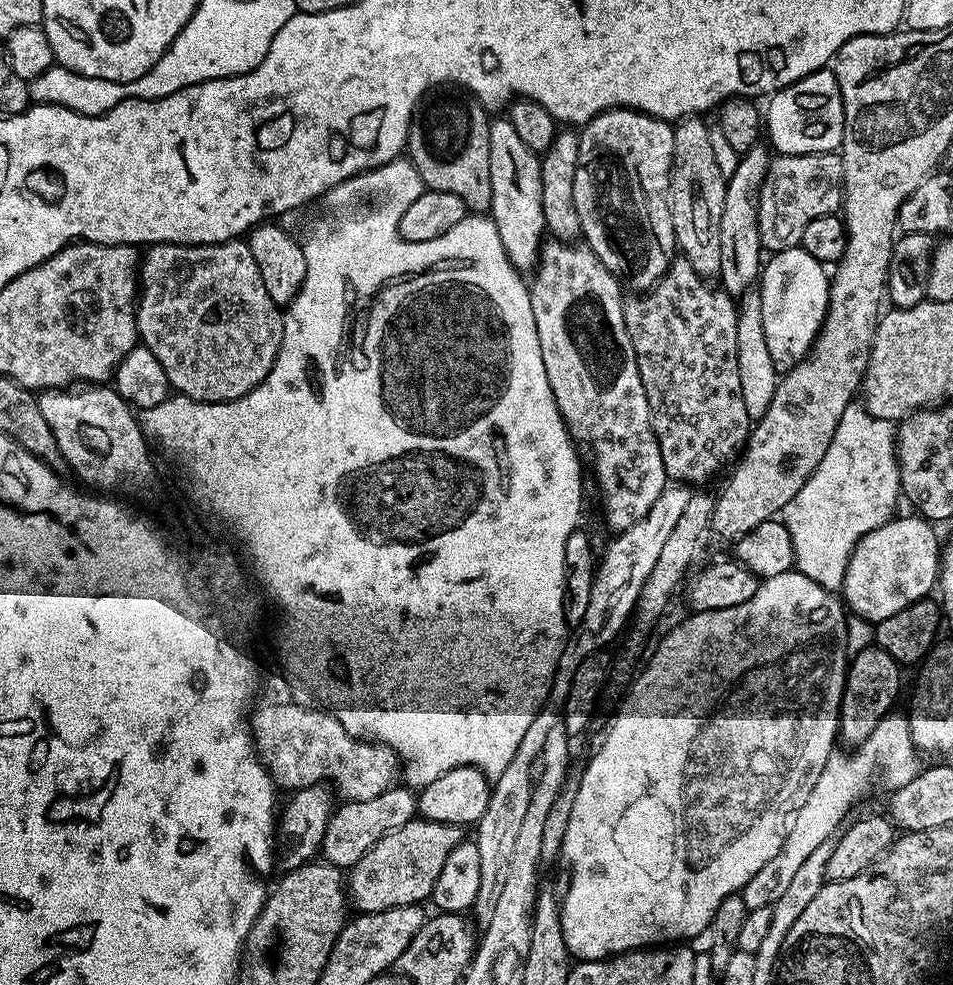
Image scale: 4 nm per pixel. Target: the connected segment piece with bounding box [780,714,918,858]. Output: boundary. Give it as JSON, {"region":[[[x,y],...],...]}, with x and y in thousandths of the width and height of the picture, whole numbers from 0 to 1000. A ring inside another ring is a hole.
{"region":[[[928,726],[921,737],[917,737],[913,747],[895,762],[898,763],[895,768],[873,765],[864,780],[855,785],[846,807],[838,813],[827,838],[827,847],[818,860],[823,869],[848,871],[858,859],[870,856],[878,848],[882,838],[891,831],[890,823],[894,816],[900,815],[910,806],[919,784],[933,784],[940,791],[941,797],[946,797],[961,788],[963,764],[953,740],[954,728],[938,726]]]}

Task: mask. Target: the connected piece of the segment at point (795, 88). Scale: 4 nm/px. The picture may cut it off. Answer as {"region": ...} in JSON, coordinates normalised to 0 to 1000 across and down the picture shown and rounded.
{"region":[[[861,71],[809,94],[804,110],[804,138],[810,141],[809,149],[820,158],[841,158],[855,154],[877,154],[886,145],[886,109],[876,72]]]}

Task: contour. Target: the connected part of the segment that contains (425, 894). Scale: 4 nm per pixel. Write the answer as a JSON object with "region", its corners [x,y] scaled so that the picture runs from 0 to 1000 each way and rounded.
{"region":[[[433,830],[412,845],[406,845],[364,886],[363,906],[368,917],[373,921],[375,918],[379,927],[400,926],[427,918],[444,919],[452,911],[472,863],[485,856],[483,845],[477,837],[444,830]]]}

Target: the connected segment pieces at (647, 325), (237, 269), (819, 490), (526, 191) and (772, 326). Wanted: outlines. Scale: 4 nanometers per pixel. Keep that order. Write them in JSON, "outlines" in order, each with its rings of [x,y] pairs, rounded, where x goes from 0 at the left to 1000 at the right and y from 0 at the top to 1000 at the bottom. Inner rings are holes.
{"outlines":[[[[717,262],[706,263],[697,281],[687,290],[680,293],[679,296],[660,299],[655,305],[655,326],[659,328],[659,338],[663,344],[665,359],[669,368],[669,380],[674,384],[674,392],[678,396],[678,404],[682,412],[684,436],[690,445],[690,453],[695,457],[695,469],[702,488],[712,489],[719,493],[742,492],[739,490],[742,487],[749,486],[760,474],[763,476],[780,460],[781,452],[785,450],[787,427],[783,416],[783,408],[779,408],[779,388],[774,385],[773,316],[773,306],[765,301],[759,291],[752,290],[746,283],[731,278],[728,272],[724,270],[724,266]]],[[[255,243],[238,244],[235,248],[220,248],[217,250],[194,250],[192,247],[161,248],[150,257],[149,267],[145,272],[145,308],[143,315],[142,340],[146,348],[166,363],[168,376],[173,387],[176,386],[185,393],[184,397],[190,402],[197,402],[201,406],[210,406],[213,410],[231,410],[234,406],[249,406],[262,396],[267,396],[283,380],[298,342],[298,322],[295,314],[279,298],[279,290],[275,286],[275,278],[271,278],[271,266],[267,266],[264,256]]],[[[906,409],[890,414],[875,437],[871,457],[821,521],[821,531],[833,554],[834,580],[846,583],[867,600],[880,602],[898,551],[941,519],[943,475],[940,435],[913,421]]],[[[525,120],[525,122],[517,121],[515,123],[512,135],[514,136],[514,193],[516,194],[516,210],[514,212],[514,221],[520,227],[523,234],[523,242],[527,244],[527,254],[531,256],[531,262],[537,271],[546,278],[557,277],[561,273],[567,262],[567,249],[569,241],[572,239],[573,232],[571,229],[571,218],[569,217],[569,181],[567,180],[567,158],[556,151],[548,144],[548,140],[544,140],[544,136],[539,132],[539,128],[532,120]]],[[[842,251],[830,252],[805,261],[795,281],[795,295],[800,307],[800,335],[804,335],[804,351],[808,351],[808,363],[815,372],[832,372],[847,361],[860,337],[869,314],[870,277],[866,269],[858,267]]]]}

